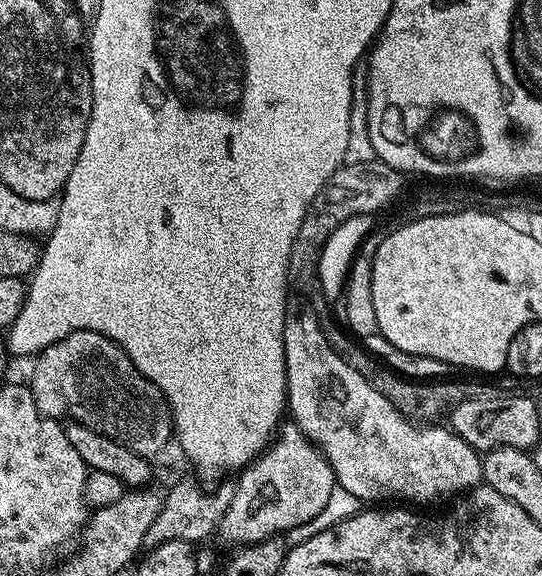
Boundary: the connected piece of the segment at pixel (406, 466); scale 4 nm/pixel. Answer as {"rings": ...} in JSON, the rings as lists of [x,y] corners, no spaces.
{"rings":[[[290,308],[285,314],[285,399],[292,424],[299,426],[308,441],[320,449],[331,467],[334,482],[362,503],[412,503],[414,506],[433,505],[444,497],[456,498],[482,484],[482,454],[448,427],[432,429],[432,424],[421,424],[404,417],[380,389],[371,387],[355,367],[348,365],[334,351],[317,319],[318,314],[309,309]]]}

